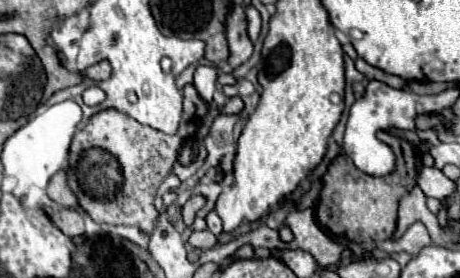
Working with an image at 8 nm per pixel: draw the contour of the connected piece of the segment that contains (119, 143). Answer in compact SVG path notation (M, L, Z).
M186 84L182 88L182 96L190 98L190 106L184 106L182 122L174 136L168 136L150 126L142 126L134 118L130 118L118 110L112 110L112 108L94 114L88 120L88 124L80 132L76 132L76 136L72 140L72 148L70 148L72 154L82 156L90 148L100 148L118 160L118 164L122 168L122 176L124 176L122 188L110 200L94 200L94 212L88 212L88 214L96 222L140 226L146 232L154 230L156 218L158 218L158 210L152 204L154 196L156 196L156 188L172 172L172 164L176 162L176 154L178 154L182 142L188 136L196 134L196 130L202 122L202 116L208 112L208 104L200 98L200 94L196 92L196 88L192 84Z

